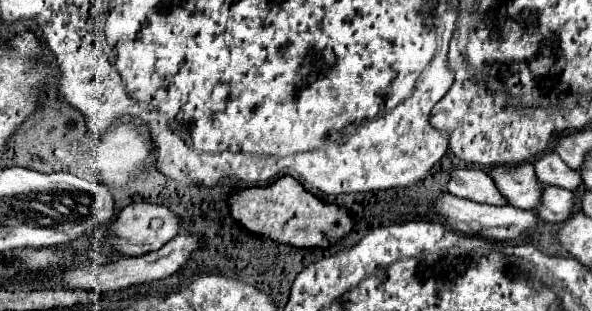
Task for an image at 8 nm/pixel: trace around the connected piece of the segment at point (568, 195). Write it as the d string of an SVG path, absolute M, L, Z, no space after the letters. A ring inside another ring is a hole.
M544 186L542 202L538 208L534 208L534 214L544 222L560 224L572 214L572 206L574 206L574 194L570 190L558 186Z

